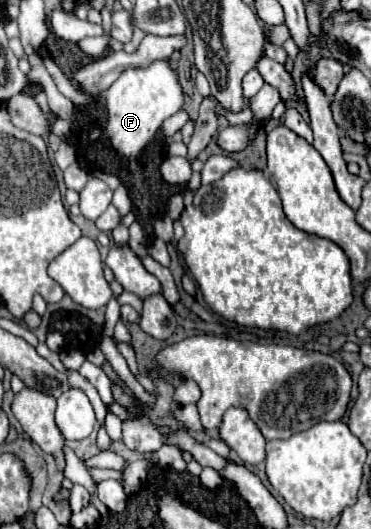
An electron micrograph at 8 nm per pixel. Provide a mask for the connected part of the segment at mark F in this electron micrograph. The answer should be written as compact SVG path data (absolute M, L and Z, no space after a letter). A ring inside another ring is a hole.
M155 61L147 69L127 69L105 91L107 125L105 135L111 147L125 159L135 159L155 139L161 123L175 115L183 105L183 93L177 75L169 69L167 61Z

